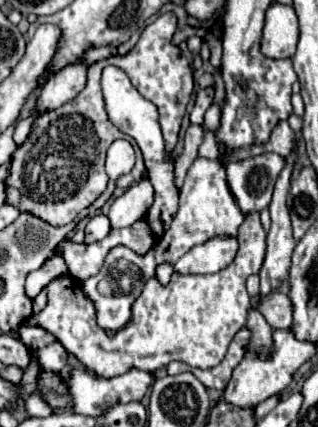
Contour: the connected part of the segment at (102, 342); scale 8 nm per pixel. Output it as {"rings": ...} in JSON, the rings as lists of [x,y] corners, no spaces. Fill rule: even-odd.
{"rings":[[[248,214],[238,230],[238,252],[232,264],[216,274],[180,276],[174,274],[168,286],[160,286],[156,278],[144,284],[140,298],[132,306],[132,320],[112,338],[96,324],[92,300],[84,296],[80,280],[60,276],[48,286],[48,304],[38,314],[28,318],[28,324],[40,326],[60,340],[80,364],[96,376],[114,378],[136,366],[146,372],[160,370],[172,360],[186,362],[192,368],[214,368],[226,356],[234,334],[246,324],[246,314],[252,308],[246,292],[246,278],[256,274],[264,262],[266,232],[260,224],[260,214]]]}

